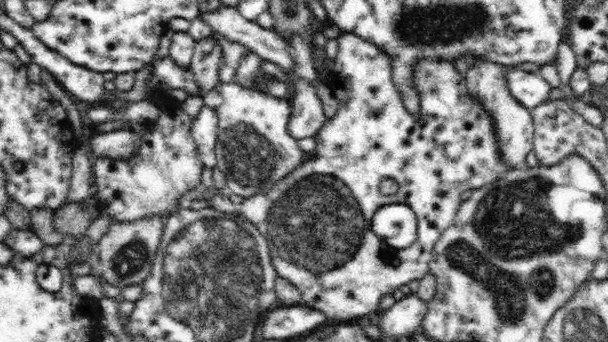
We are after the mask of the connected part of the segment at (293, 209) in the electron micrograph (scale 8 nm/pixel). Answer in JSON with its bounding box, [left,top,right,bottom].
[239,32,508,320]

